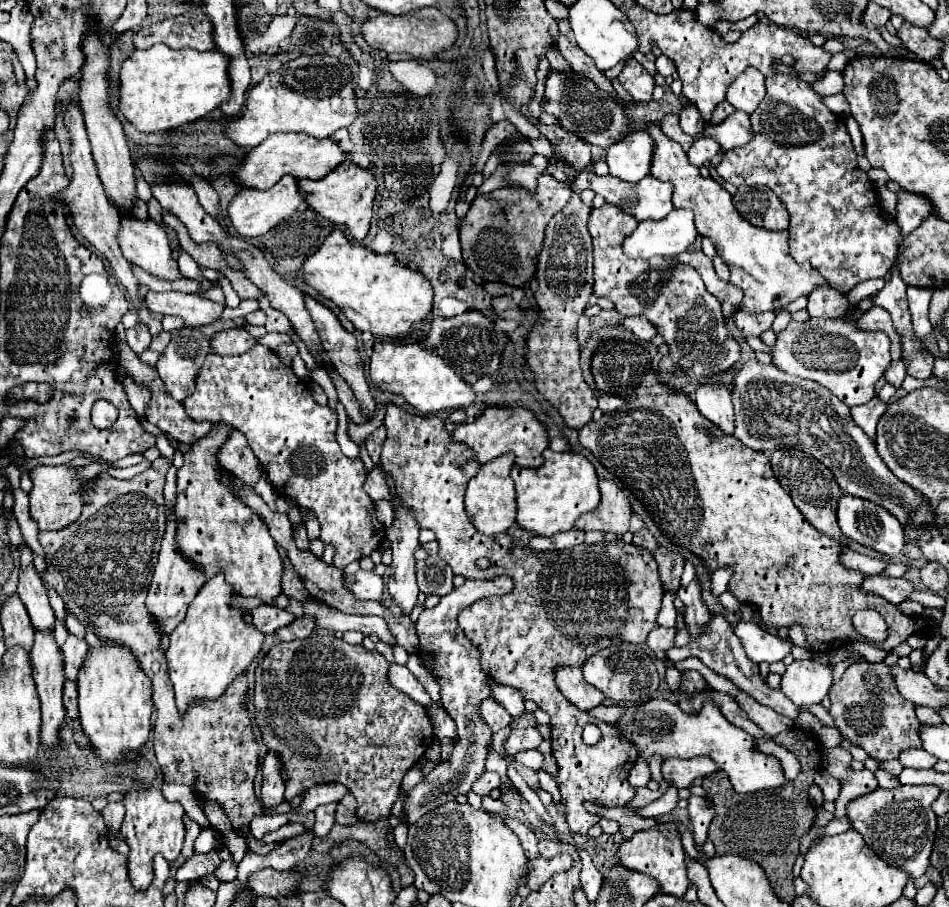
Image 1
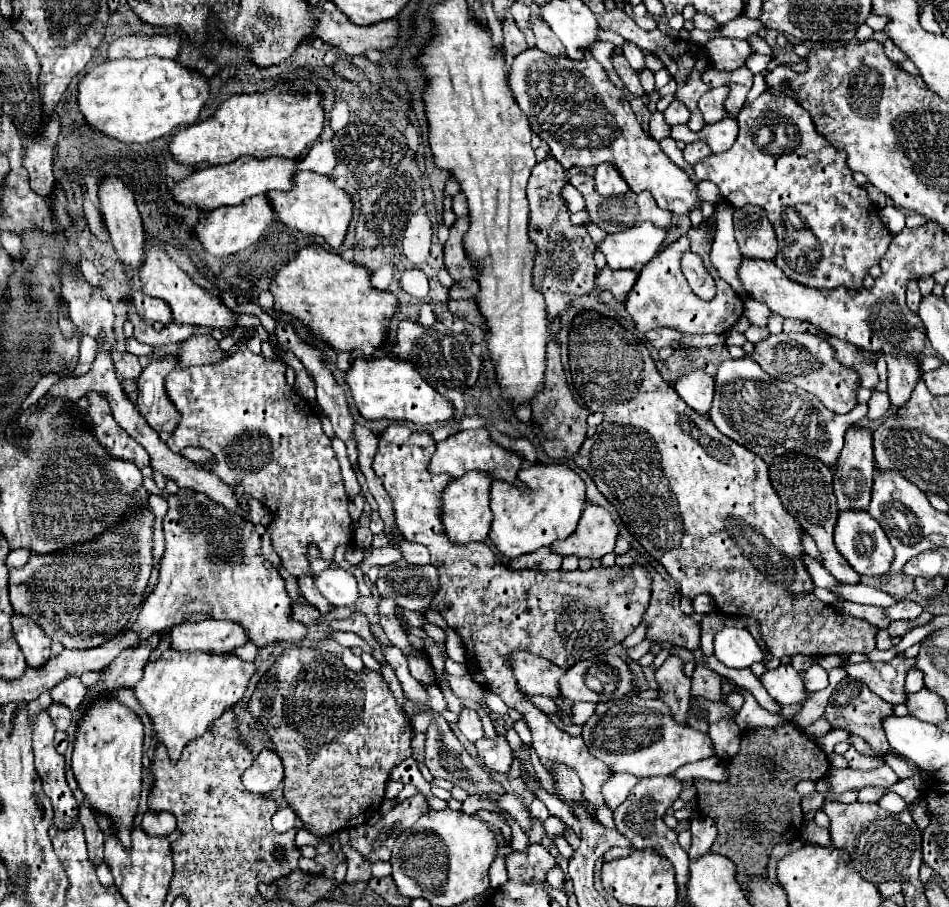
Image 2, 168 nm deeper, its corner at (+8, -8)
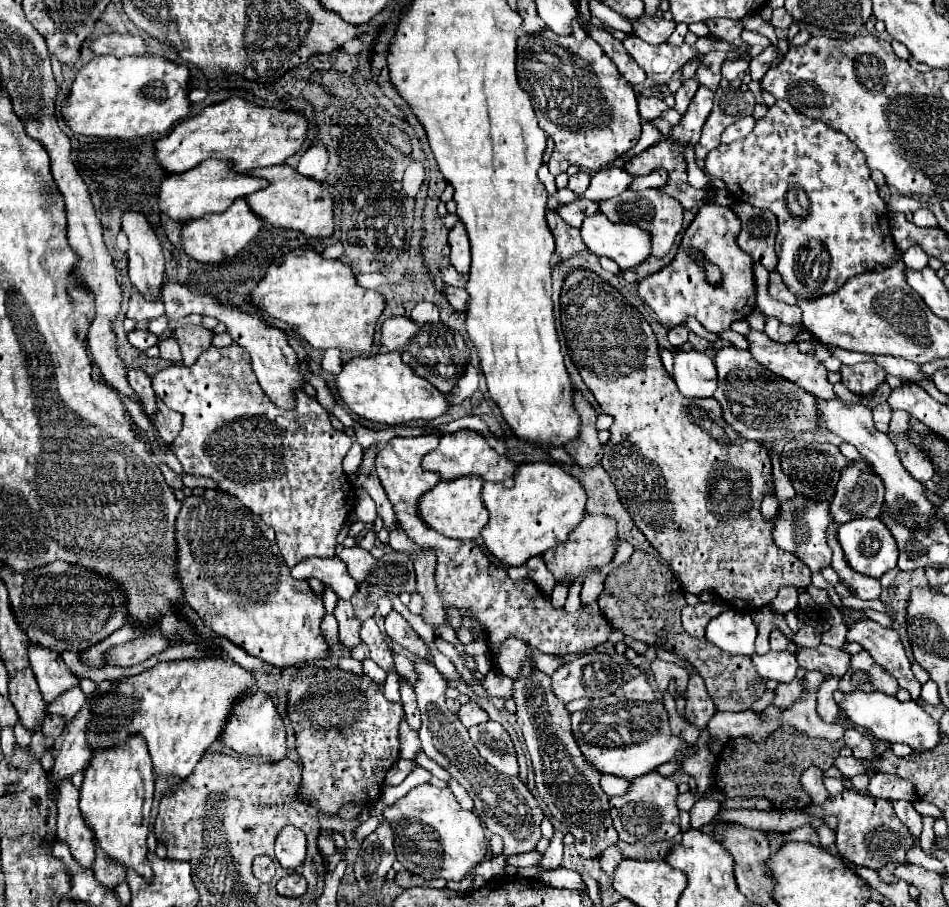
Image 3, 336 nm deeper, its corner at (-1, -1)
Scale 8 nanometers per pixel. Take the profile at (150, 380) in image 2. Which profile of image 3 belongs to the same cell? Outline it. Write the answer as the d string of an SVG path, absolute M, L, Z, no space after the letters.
M160 407L158 415L154 415L152 423L154 423L160 439L162 439L164 443L170 443L170 441L176 439L176 435L178 435L180 429L182 429L182 415L178 415L178 413L172 411L172 409Z

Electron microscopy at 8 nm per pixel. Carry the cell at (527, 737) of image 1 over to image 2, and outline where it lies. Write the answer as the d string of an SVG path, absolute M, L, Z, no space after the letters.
M497 736L495 740L481 738L475 742L475 746L477 746L477 754L481 756L481 760L485 762L487 768L507 774L507 770L511 768L511 762L513 762L513 754L511 754L511 746L507 744L505 736Z

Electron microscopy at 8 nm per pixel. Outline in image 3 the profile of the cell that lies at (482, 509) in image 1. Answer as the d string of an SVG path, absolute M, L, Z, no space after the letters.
M454 479L454 483L438 483L434 489L426 491L420 497L418 515L430 529L446 537L460 541L478 539L488 519L486 507L482 507L480 489L482 489L482 479Z

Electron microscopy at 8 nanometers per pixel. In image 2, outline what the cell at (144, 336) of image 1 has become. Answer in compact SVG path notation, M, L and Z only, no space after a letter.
M123 352L119 362L115 362L115 370L121 378L139 378L143 368L139 366L139 356L135 356L131 352Z

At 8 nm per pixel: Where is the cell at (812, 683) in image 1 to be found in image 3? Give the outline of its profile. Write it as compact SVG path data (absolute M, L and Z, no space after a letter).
M768 651L766 655L754 653L750 659L760 677L774 679L778 683L790 683L798 669L796 657L788 651Z

